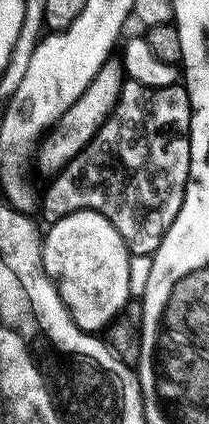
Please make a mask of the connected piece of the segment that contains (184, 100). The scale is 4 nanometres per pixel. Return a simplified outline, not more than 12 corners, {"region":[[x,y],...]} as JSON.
{"region":[[127,81],[49,180],[41,222],[100,213],[153,256],[190,180],[185,86]]}

